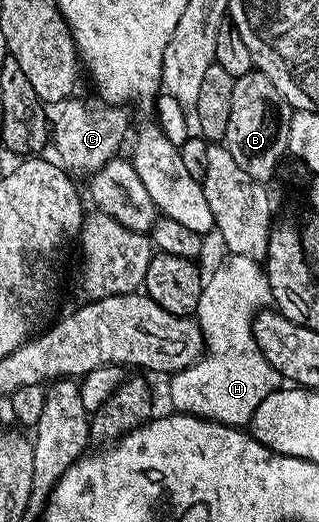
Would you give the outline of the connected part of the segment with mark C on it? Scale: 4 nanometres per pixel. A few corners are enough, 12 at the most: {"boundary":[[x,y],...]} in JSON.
{"boundary":[[72,97],[53,119],[58,162],[90,177],[120,154],[123,105]]}

